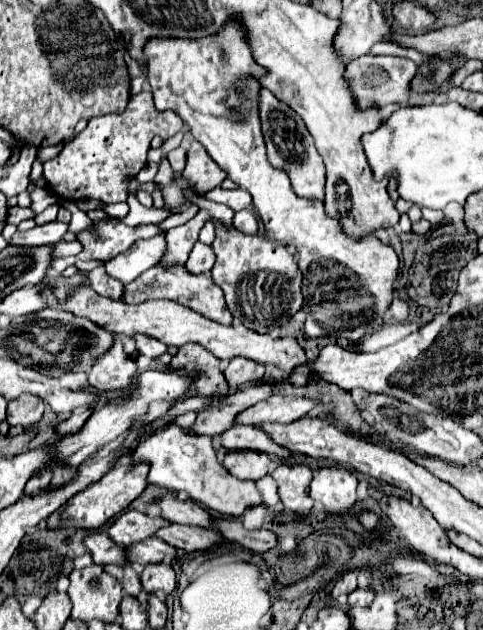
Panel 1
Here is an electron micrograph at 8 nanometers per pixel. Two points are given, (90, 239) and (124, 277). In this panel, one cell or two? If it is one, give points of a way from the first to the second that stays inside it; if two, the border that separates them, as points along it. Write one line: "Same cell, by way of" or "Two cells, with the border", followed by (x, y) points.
Two cells, with the border (105, 264), (110, 259), (127, 251), (135, 242), (150, 239), (150, 237), (162, 234), (163, 232)

